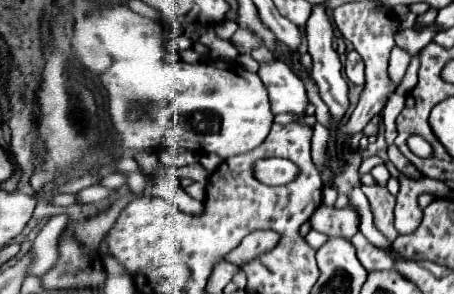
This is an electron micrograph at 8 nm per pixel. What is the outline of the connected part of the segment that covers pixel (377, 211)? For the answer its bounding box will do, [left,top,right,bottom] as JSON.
[364,185,398,241]

